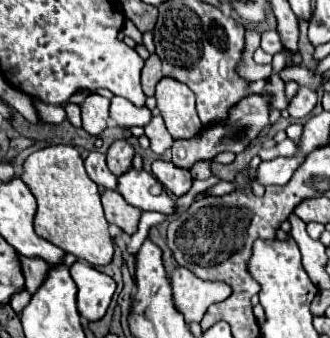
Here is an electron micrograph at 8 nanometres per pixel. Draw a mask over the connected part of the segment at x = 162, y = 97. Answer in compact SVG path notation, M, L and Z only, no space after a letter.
M162 77L156 85L156 101L166 129L174 139L190 139L202 131L194 93L188 85L172 77Z

